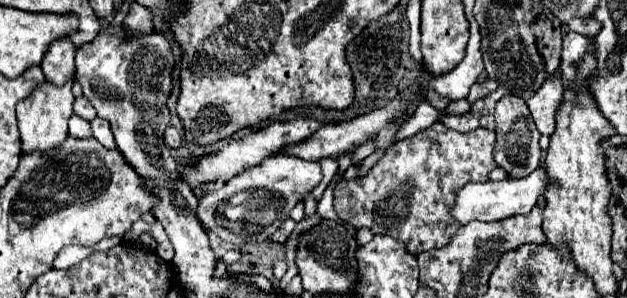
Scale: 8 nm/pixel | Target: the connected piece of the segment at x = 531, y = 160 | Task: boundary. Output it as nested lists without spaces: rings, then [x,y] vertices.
[[[515,95],[503,97],[495,107],[495,161],[499,167],[507,171],[507,177],[527,177],[539,167],[541,147],[539,147],[539,131],[531,119],[527,103]]]

